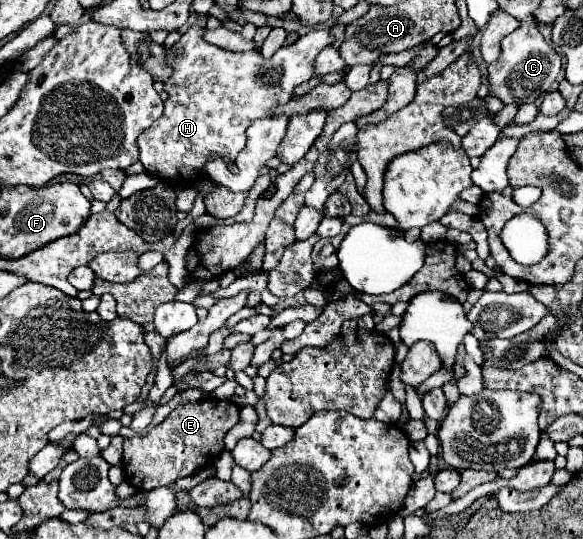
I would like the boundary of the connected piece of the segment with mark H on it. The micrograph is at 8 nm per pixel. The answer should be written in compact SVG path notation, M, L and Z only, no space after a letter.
M191 25L181 39L171 47L171 53L167 55L167 65L173 69L173 75L165 81L165 91L169 93L169 99L165 101L163 115L139 135L139 161L143 163L145 171L169 185L189 185L197 181L197 177L205 171L205 165L209 161L215 161L219 157L227 157L227 167L235 163L235 155L245 147L247 141L247 127L253 123L253 119L259 117L271 117L275 115L275 107L287 105L295 97L295 87L309 81L313 77L313 59L315 55L331 45L333 37L323 31L315 29L313 33L307 33L299 37L293 45L279 49L271 59L263 59L261 51L227 51L217 45L211 45L203 39L207 27Z

